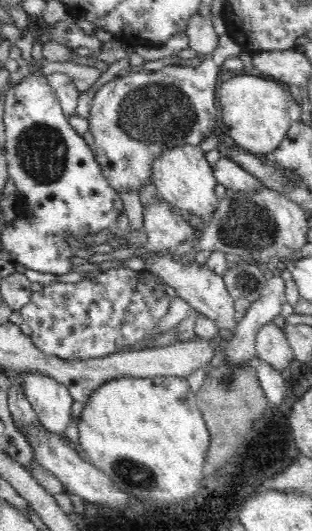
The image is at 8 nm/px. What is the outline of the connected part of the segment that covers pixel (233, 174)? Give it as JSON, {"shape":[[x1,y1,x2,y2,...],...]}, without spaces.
{"shape":[[228,157,220,158,214,166,213,172,217,183,225,185,228,190,254,193,269,188,262,179,256,177,252,172,246,171,239,163]]}

